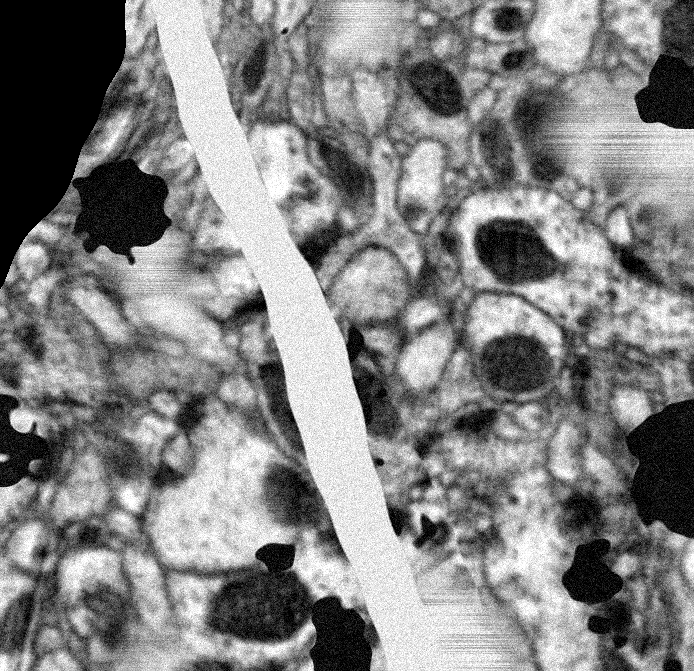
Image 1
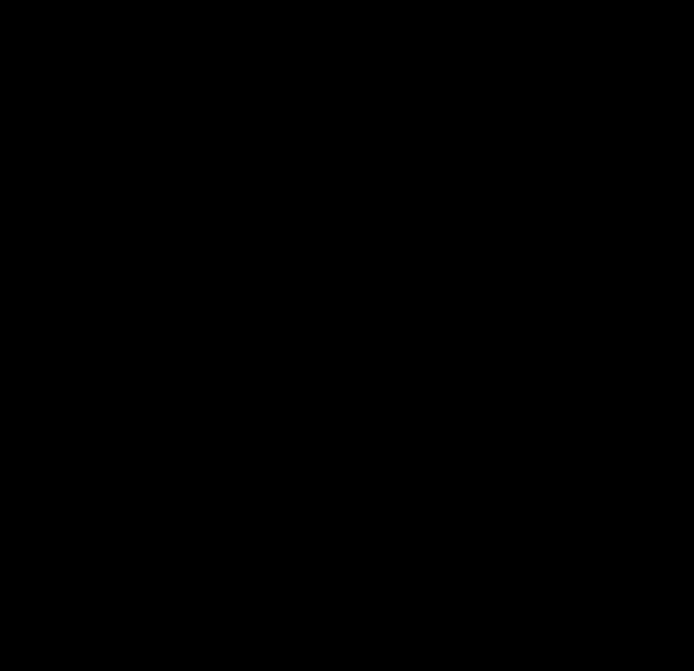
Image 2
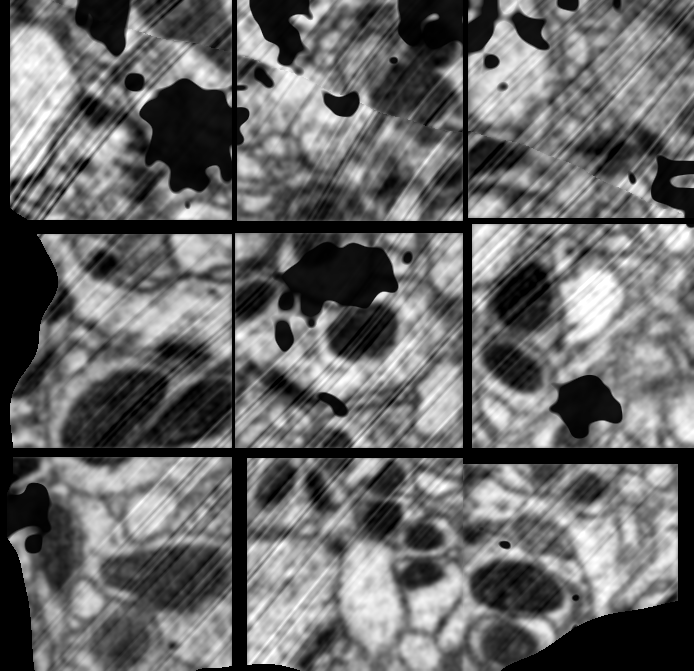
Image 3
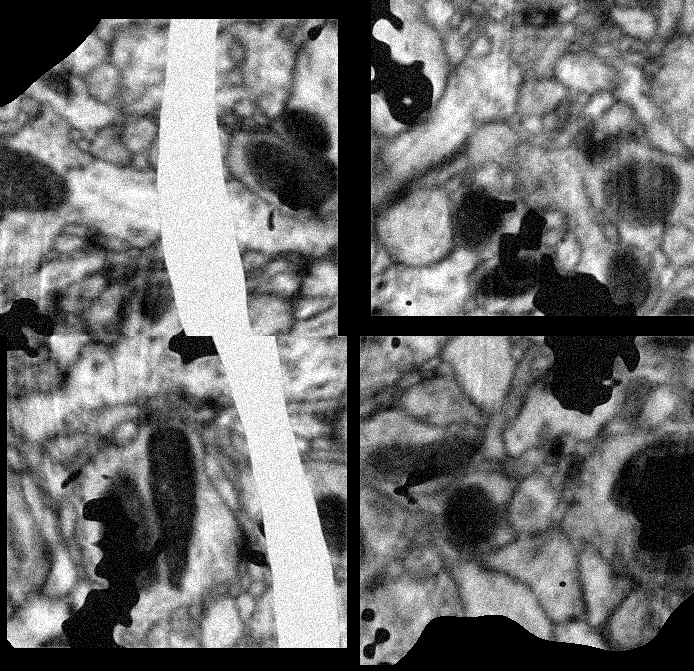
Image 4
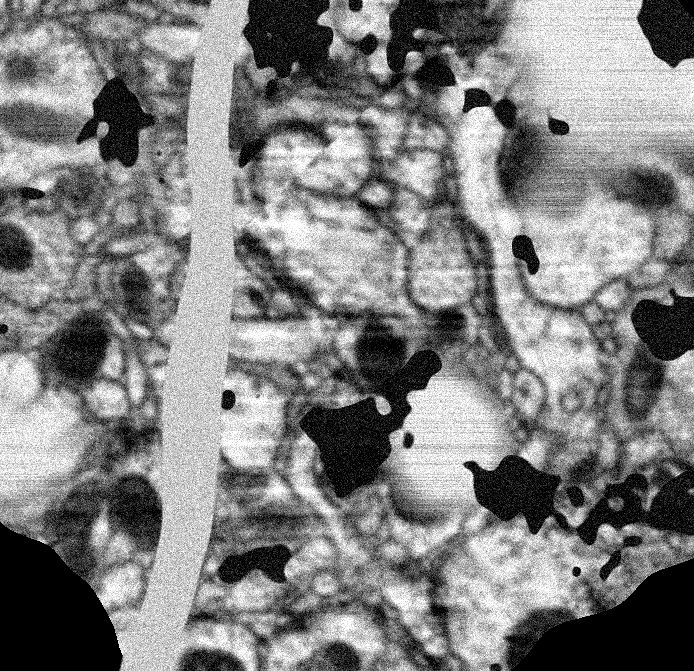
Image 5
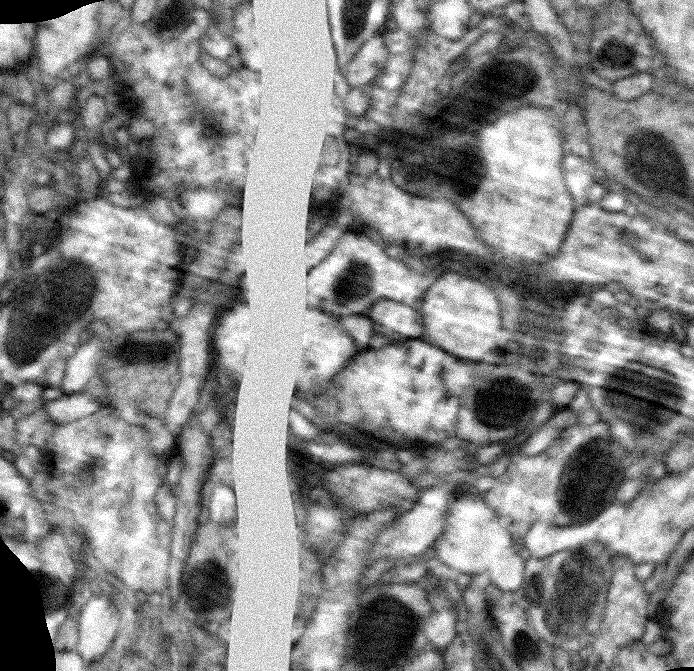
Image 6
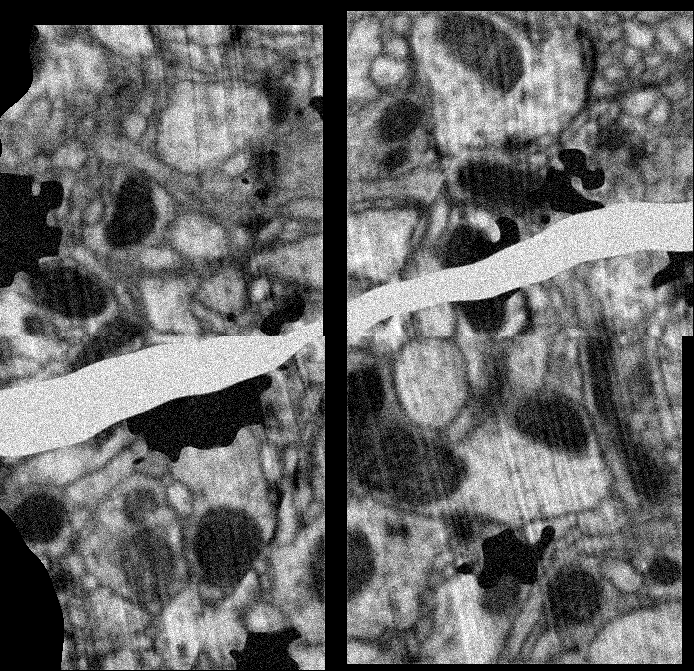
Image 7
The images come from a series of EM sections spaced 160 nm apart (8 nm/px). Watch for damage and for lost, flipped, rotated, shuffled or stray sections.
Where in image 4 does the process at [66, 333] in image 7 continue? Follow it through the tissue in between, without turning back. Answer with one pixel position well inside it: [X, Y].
[533, 506]

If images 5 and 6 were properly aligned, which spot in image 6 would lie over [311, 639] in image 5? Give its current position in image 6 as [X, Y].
[679, 613]

